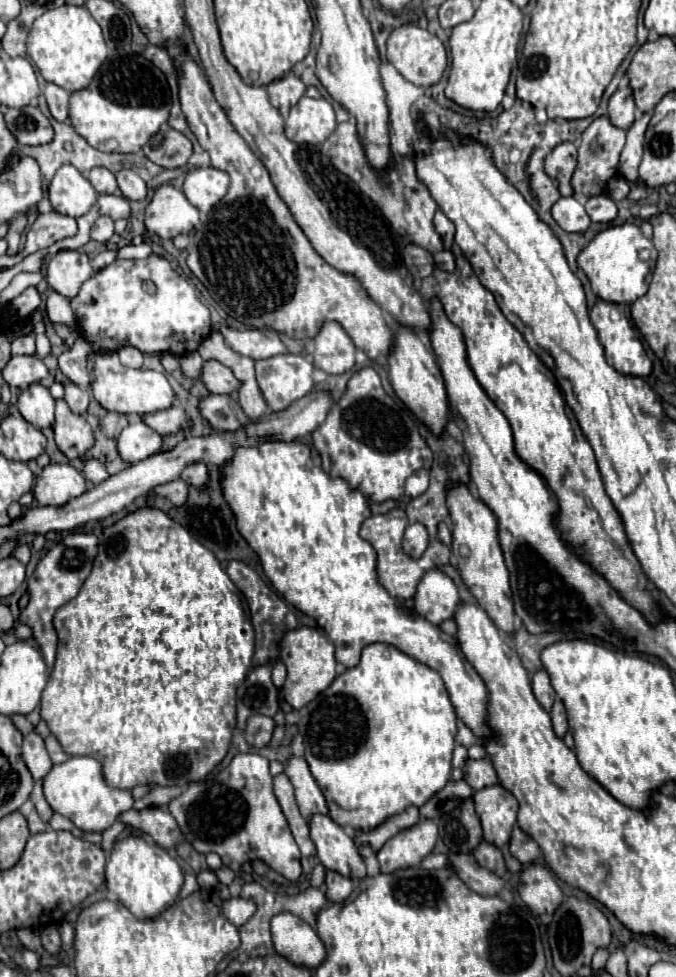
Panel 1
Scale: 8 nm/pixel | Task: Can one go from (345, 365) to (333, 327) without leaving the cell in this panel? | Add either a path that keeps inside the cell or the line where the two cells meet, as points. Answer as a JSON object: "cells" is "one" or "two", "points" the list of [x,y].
{"cells":"one","points":[[350,355]]}

